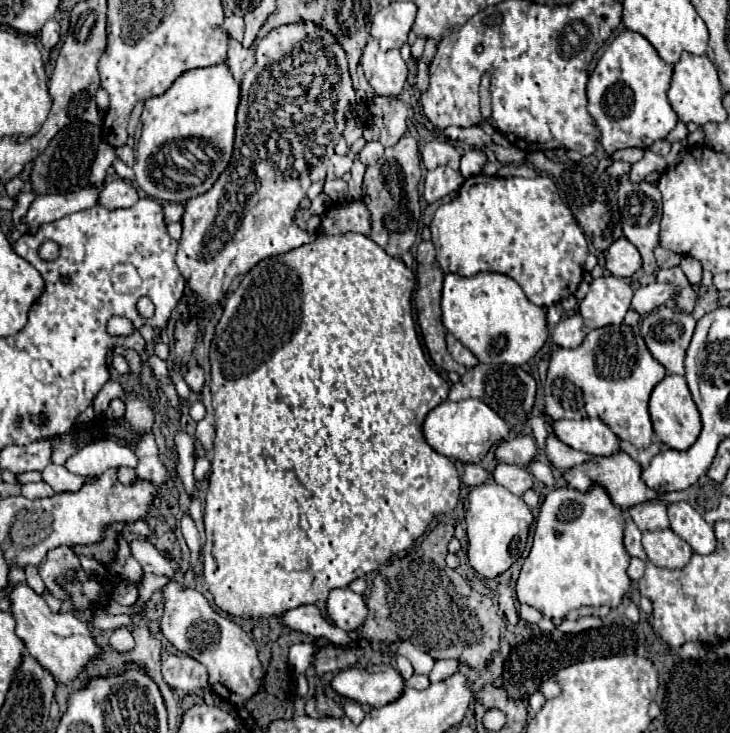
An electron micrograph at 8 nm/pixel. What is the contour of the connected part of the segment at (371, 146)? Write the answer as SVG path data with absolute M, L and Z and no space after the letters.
M372 141L372 143L366 143L364 149L358 153L358 159L364 163L364 165L372 165L380 159L380 155L384 153L384 147L380 141Z

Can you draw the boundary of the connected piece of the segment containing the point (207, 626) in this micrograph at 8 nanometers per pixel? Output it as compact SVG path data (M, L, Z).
M134 539L132 555L142 565L144 573L168 577L168 585L162 587L166 605L164 605L160 629L162 629L164 637L178 651L182 651L184 655L196 659L198 663L202 663L206 667L208 683L218 697L230 701L232 705L242 705L248 699L252 699L264 679L264 667L258 659L256 645L250 639L250 635L238 623L234 623L232 619L218 613L200 591L196 591L192 587L182 587L180 583L176 583L174 565L170 561L166 561L150 541Z

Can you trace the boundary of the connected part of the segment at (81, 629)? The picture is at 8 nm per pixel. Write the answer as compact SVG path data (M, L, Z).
M26 583L16 585L10 593L12 601L12 615L16 619L16 635L24 641L28 653L54 677L60 685L70 685L80 671L94 659L102 655L100 645L94 641L90 625L80 621L72 613L58 613L54 615L46 601L36 595Z

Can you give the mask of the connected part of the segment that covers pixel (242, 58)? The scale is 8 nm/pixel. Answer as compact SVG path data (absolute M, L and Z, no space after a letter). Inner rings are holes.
M228 38L227 63L236 81L242 81L244 73L252 67L252 59L254 53L250 53L250 49L244 49L238 41Z

